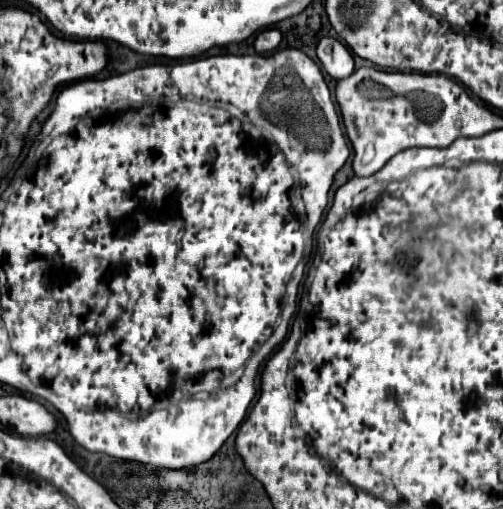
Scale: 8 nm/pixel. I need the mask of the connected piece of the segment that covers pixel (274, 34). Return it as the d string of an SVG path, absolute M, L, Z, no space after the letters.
M269 27L256 35L254 49L260 55L268 55L268 53L276 51L280 45L280 41L282 41L282 33L276 27Z

